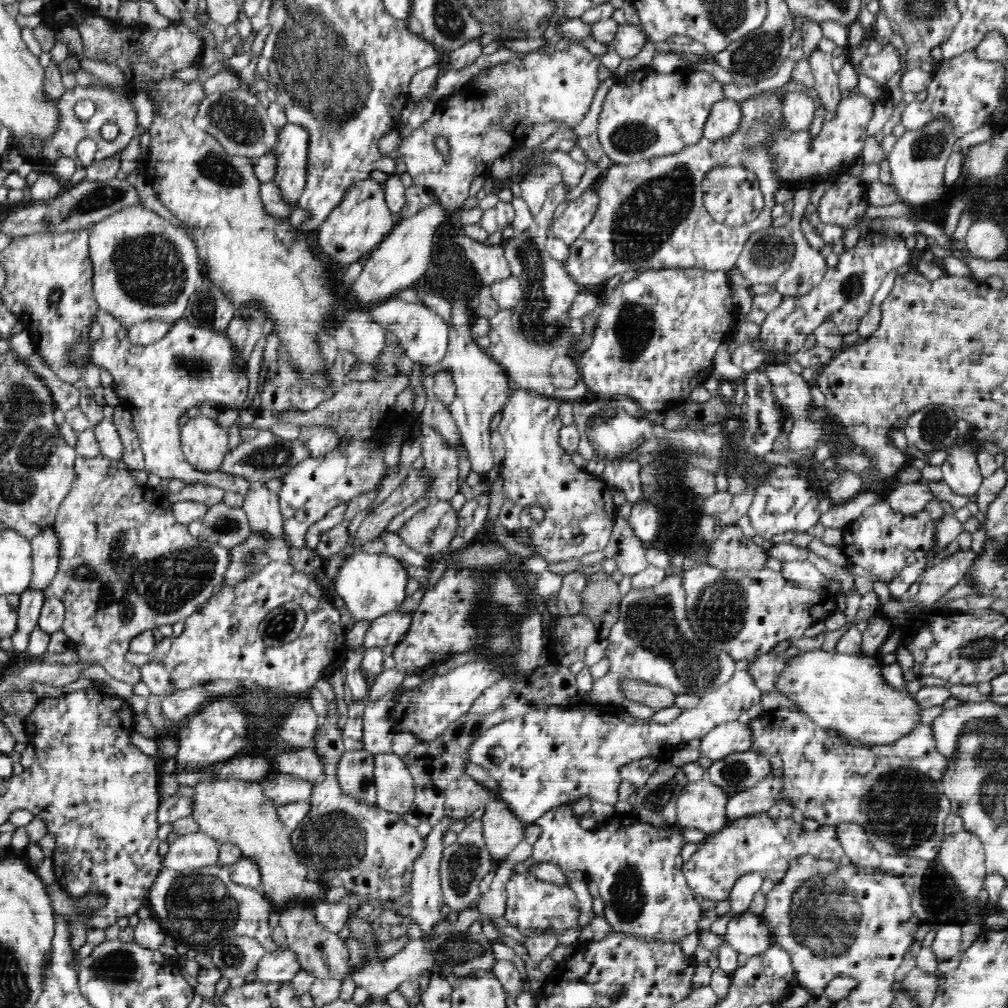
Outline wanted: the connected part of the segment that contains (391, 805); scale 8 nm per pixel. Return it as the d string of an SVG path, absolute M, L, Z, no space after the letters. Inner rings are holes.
M394 752L374 754L377 806L402 815L414 802L415 787L405 762Z

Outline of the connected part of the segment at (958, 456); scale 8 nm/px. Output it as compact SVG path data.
M958 443L948 450L946 462L941 466L943 479L954 494L960 496L974 496L982 484L982 473L980 472L977 455L972 451L970 443Z

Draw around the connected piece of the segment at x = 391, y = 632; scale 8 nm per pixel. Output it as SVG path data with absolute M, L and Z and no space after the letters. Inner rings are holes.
M398 609L372 620L364 638L366 649L382 649L386 645L398 645L406 637L410 628L411 617L406 613L400 613Z

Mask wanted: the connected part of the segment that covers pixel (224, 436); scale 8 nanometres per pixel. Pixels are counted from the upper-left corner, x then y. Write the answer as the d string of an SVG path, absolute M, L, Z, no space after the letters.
M200 414L180 428L181 450L193 468L200 472L216 472L228 452L228 433L212 419Z

